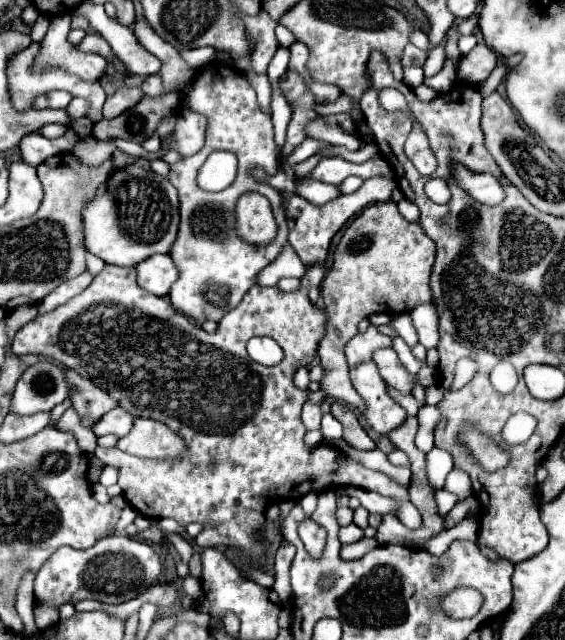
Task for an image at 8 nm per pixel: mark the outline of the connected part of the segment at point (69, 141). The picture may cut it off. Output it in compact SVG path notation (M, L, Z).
M68 127L66 134L56 139L43 138L41 134L33 132L27 134L19 148L21 148L21 160L27 162L29 166L41 166L49 156L55 154L63 154L63 152L71 152L73 146L79 141L78 135L75 131Z

